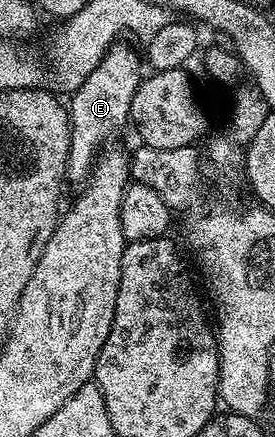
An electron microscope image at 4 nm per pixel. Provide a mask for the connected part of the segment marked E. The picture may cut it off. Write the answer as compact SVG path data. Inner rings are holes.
M118 40L111 43L104 53L104 58L97 64L93 72L89 73L88 79L74 94L69 98L69 113L71 116L71 143L69 144L69 156L67 157L66 181L86 183L87 177L91 174L91 169L95 167L95 160L99 157L101 151L108 145L107 142L123 125L127 126L131 117L131 105L133 104L134 94L138 90L141 81L139 74L139 62L141 66L141 54L135 50L130 50L124 43L126 41Z

